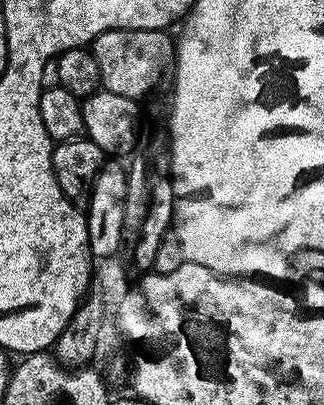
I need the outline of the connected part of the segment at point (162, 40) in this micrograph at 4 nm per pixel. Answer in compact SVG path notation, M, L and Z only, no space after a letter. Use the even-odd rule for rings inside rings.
M111 29L107 33L99 33L91 44L95 61L99 61L102 88L111 93L120 93L123 97L131 97L138 101L144 100L144 95L149 95L165 79L165 74L170 74L175 63L175 39L169 36L168 30L156 31L155 29Z

